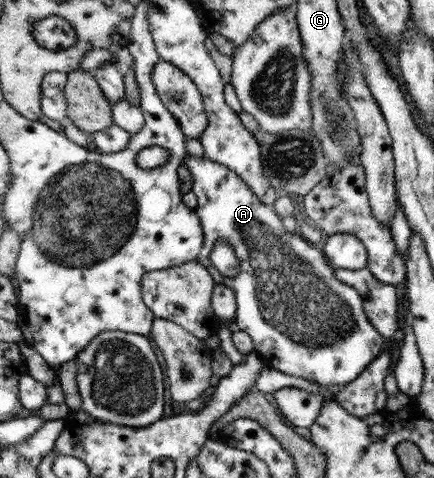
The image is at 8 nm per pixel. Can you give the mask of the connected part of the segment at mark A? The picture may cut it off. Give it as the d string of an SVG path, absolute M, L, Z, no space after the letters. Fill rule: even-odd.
M193 155L191 157L186 157L183 164L186 165L186 168L188 168L193 178L193 187L191 188L191 191L196 194L198 202L197 207L194 210L197 211L197 214L201 219L204 230L203 233L205 234L204 246L202 246L201 253L196 259L210 270L210 274L213 275L216 284L225 284L234 289L237 300L235 328L246 331L246 334L251 336L255 346L255 351L262 357L265 366L283 372L284 374L288 374L293 377L300 377L333 389L346 386L349 382L358 378L361 373L364 373L370 362L372 362L383 350L382 344L384 344L385 337L383 337L380 332L374 328L374 325L366 316L364 299L361 297L358 290L356 290L353 286L343 283L337 278L337 276L334 276L334 270L328 266L328 262L326 262L324 254L320 252L320 248L316 250L310 242L306 242L306 240L304 240L304 237L300 238L300 236L296 236L296 232L294 234L286 232L286 230L284 230L284 226L282 226L282 220L280 220L280 215L277 211L275 211L270 205L264 205L258 197L254 195L254 192L252 192L248 185L246 185L246 182L240 179L240 177L238 177L233 170L230 170L229 167L224 166L222 163L214 162L212 159L207 159L206 157L198 158ZM219 238L221 238L221 240L225 240L230 247L234 247L234 253L236 253L236 258L239 260L239 271L235 277L230 278L225 274L222 274L211 261L210 253L214 250L214 245L216 245Z

